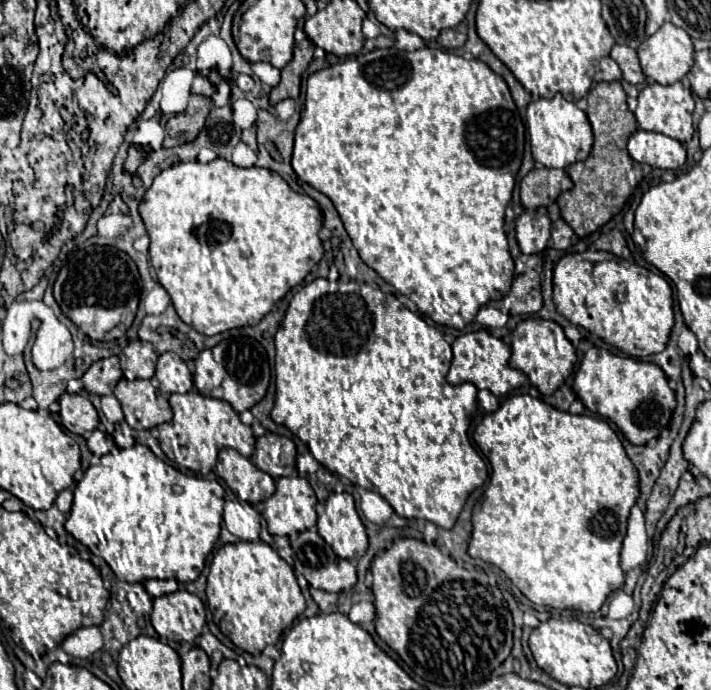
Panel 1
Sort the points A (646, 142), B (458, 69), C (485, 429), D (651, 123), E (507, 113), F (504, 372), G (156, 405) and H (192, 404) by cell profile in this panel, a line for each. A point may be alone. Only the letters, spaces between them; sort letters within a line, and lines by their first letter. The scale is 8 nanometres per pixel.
A
B E
C
D
F
G
H

